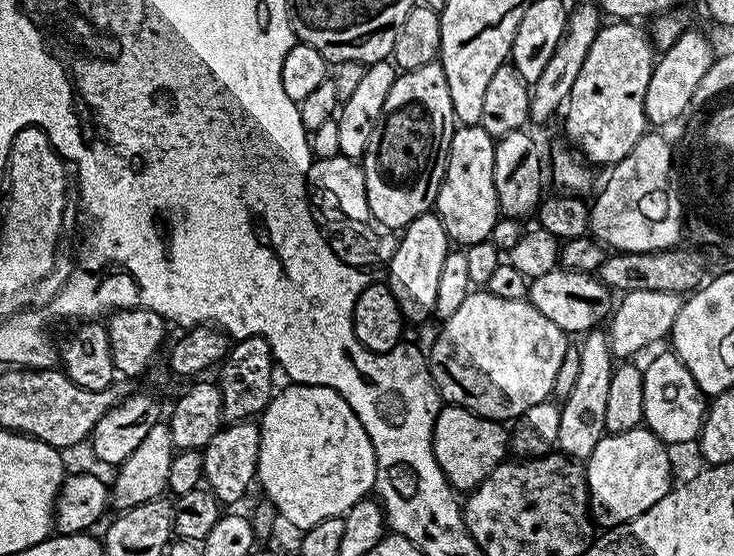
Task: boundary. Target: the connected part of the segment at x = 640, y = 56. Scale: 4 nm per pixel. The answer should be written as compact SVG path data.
M636 22L605 23L594 42L590 42L590 54L586 54L574 90L568 95L563 113L564 132L577 144L579 155L593 165L611 166L626 158L650 128L645 107L646 88L658 56L651 35L638 25Z

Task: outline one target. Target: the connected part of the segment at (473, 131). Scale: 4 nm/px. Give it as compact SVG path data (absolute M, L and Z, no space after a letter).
M480 123L457 127L452 136L446 174L438 190L434 211L448 232L449 241L460 246L477 244L491 237L500 216L498 198L494 190L494 150L496 140Z

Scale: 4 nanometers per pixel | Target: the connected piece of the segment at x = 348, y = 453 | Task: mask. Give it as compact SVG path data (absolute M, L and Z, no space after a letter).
M289 383L288 388L284 388L273 395L271 402L266 406L266 410L259 417L260 426L260 449L258 450L258 466L256 474L258 484L264 487L267 503L276 509L281 521L289 520L294 527L299 530L307 530L318 526L318 522L326 522L335 516L343 516L350 511L359 500L365 499L376 487L376 451L362 426L362 422L354 414L352 407L333 388L326 386L310 386L309 384Z

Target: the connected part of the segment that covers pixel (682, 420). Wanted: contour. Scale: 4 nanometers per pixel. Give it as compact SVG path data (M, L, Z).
M665 350L664 353L654 357L643 369L644 374L640 381L642 387L640 403L645 425L652 431L662 432L662 439L669 446L686 444L690 441L693 443L699 437L704 425L709 401L698 386L698 382L694 381L690 370L670 350Z

